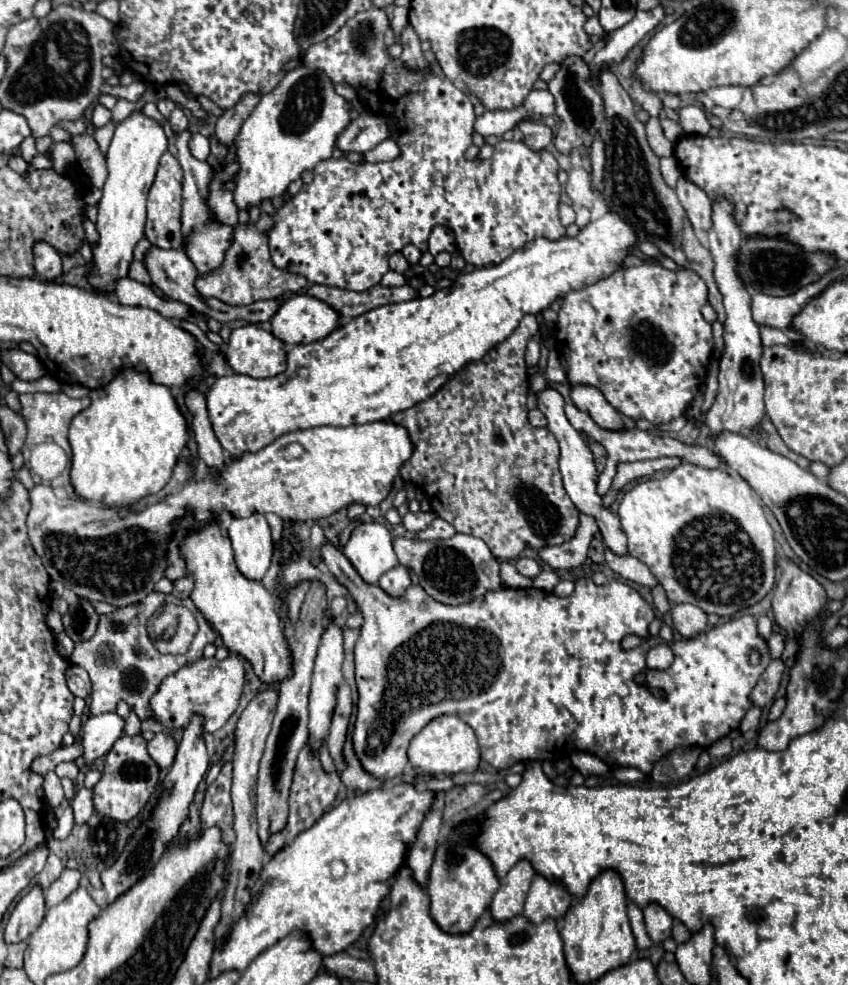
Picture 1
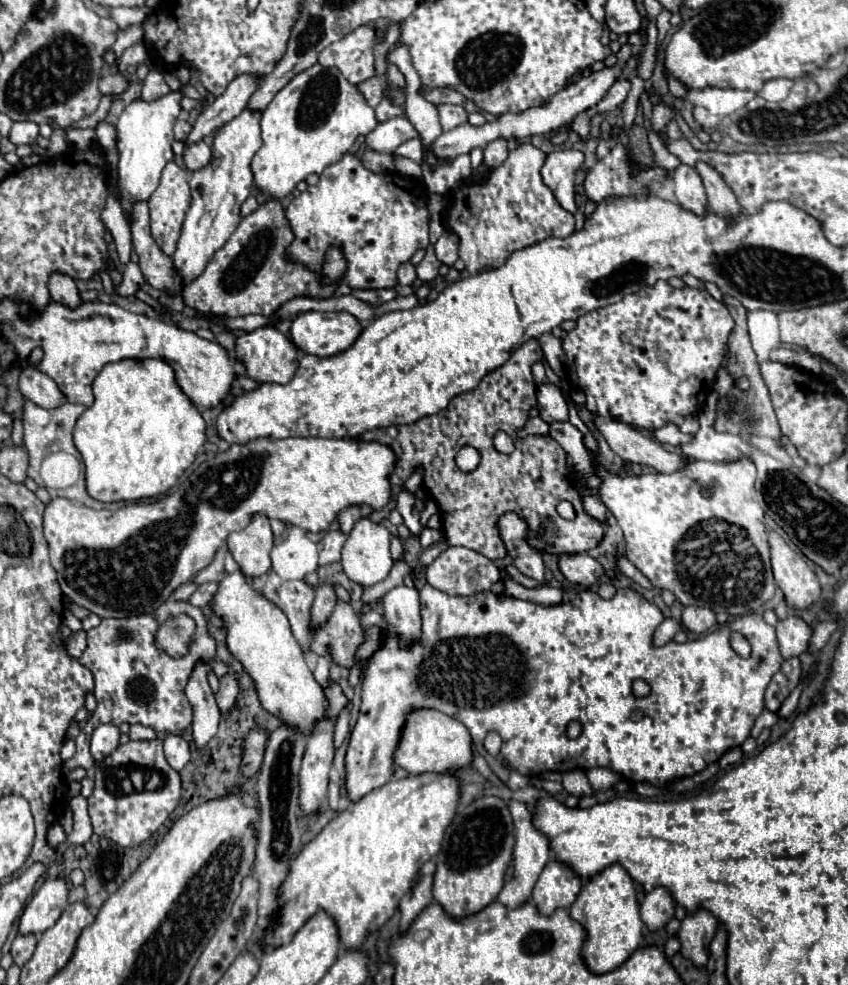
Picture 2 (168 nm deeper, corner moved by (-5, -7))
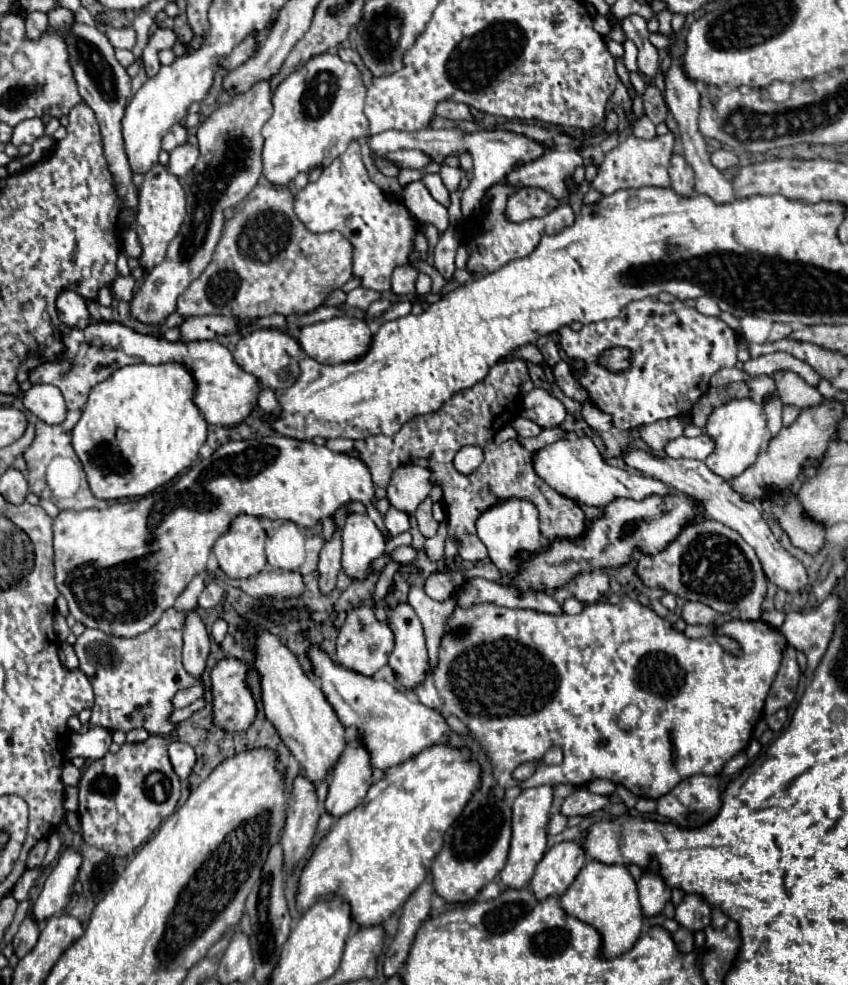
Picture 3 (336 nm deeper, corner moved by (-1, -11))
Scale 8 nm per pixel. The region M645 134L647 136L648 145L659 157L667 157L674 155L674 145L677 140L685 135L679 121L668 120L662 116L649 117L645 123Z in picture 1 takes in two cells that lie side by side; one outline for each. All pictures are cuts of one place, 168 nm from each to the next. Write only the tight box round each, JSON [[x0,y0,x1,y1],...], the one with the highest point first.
[[645,116,675,157],[661,116,685,143]]

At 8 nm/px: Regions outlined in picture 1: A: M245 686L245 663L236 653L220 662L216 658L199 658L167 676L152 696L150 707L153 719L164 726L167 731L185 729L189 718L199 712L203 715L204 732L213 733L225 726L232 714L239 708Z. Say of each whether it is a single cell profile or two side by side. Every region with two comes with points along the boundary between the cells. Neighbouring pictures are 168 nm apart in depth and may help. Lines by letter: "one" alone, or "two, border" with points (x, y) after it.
A: one

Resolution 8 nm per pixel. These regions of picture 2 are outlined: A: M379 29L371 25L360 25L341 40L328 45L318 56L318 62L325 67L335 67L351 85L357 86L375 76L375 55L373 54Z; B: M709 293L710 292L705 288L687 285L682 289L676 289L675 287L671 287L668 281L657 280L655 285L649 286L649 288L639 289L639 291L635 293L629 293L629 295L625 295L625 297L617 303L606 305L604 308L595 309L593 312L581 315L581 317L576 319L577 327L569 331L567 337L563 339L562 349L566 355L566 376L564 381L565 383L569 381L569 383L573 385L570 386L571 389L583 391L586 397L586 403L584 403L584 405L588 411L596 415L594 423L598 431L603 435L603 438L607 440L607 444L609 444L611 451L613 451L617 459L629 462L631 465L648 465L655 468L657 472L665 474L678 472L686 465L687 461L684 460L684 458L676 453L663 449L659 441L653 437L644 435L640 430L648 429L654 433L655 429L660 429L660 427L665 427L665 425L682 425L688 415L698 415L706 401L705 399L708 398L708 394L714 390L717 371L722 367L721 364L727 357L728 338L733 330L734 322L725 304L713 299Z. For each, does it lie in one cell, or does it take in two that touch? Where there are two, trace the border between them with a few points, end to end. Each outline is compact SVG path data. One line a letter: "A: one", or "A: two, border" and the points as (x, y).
A: one
B: two, border (596, 416), (612, 416), (626, 424), (633, 425), (639, 430)

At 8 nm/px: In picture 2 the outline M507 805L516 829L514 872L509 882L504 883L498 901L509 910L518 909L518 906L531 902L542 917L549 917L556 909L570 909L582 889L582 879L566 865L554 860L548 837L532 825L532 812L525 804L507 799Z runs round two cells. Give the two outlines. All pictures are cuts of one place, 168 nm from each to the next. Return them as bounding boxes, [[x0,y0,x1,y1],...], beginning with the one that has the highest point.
[[498,799,552,909],[530,858,582,917]]

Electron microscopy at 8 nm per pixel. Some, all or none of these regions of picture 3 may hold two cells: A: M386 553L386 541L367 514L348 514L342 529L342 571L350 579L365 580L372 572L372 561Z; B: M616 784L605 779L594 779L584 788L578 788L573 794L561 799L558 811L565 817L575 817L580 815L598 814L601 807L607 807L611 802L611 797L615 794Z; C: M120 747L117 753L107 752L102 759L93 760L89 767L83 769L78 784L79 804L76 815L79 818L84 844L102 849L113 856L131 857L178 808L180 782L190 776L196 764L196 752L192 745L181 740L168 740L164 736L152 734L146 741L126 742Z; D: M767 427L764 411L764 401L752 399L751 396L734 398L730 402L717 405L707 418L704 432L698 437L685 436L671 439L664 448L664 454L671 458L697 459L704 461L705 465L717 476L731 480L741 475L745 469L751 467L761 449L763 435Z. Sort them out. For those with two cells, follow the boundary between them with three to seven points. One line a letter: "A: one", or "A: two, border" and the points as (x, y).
A: one
B: two, border (584, 787), (597, 794), (610, 797)
C: two, border (170, 740), (167, 745), (168, 759), (172, 769), (181, 780)
D: two, border (703, 432), (714, 443), (714, 448), (704, 459), (704, 462)

